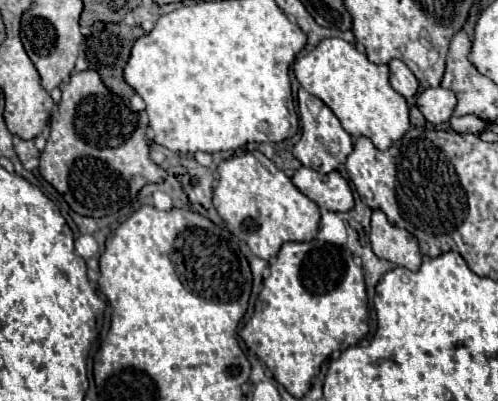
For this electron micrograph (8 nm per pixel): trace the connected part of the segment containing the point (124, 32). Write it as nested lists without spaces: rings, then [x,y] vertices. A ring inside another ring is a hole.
[[[95,22],[91,26],[91,36],[85,40],[87,44],[87,62],[89,62],[89,68],[91,70],[97,70],[101,80],[105,82],[105,86],[109,86],[109,90],[113,90],[115,94],[119,94],[121,98],[131,98],[135,94],[135,90],[125,82],[123,78],[123,70],[125,70],[125,64],[131,56],[131,48],[135,44],[137,38],[141,38],[145,34],[145,30],[141,26],[127,26],[123,22],[119,24],[103,24],[103,22]]]

